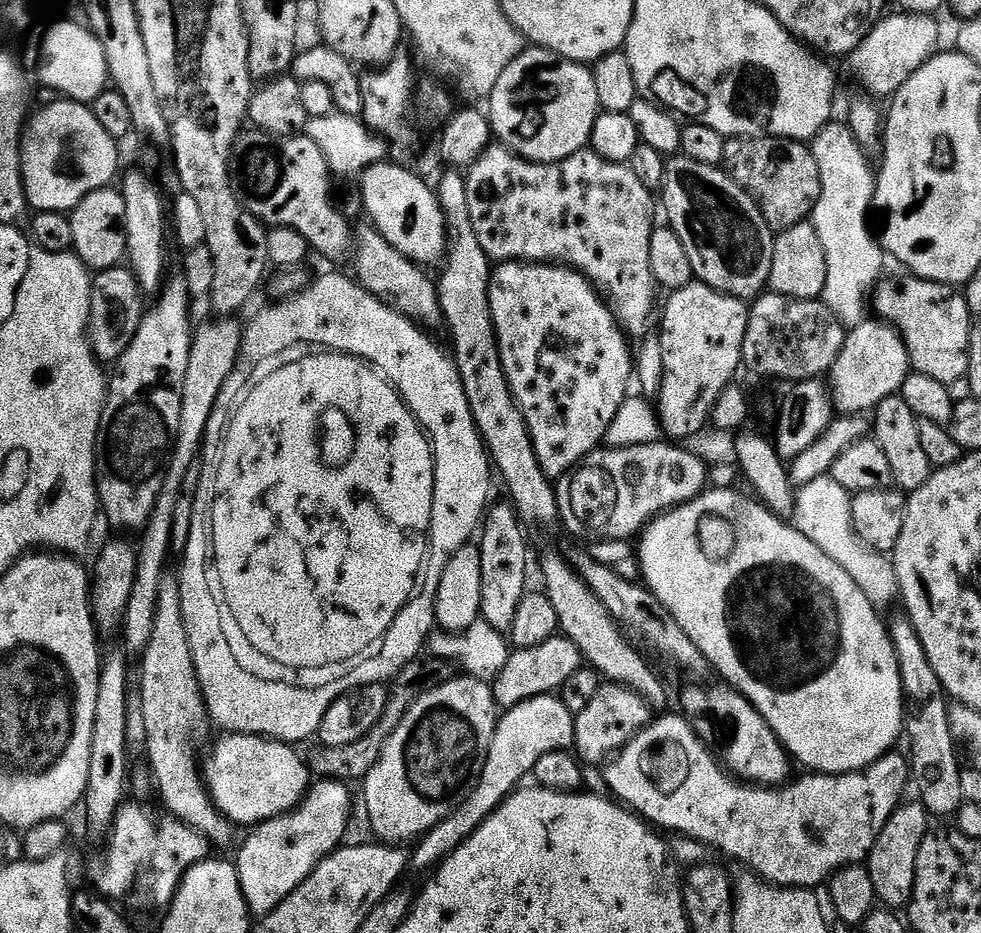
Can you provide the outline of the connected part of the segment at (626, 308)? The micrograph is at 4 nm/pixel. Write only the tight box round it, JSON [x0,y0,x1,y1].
[466,142,658,338]

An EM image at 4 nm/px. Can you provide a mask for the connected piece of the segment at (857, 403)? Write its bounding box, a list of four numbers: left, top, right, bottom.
[832,319,909,416]

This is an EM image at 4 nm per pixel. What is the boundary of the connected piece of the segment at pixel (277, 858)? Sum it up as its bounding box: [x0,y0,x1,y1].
[234,780,352,917]

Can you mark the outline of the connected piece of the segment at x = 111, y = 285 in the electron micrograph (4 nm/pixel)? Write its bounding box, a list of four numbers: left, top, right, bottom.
[88,266,146,366]

